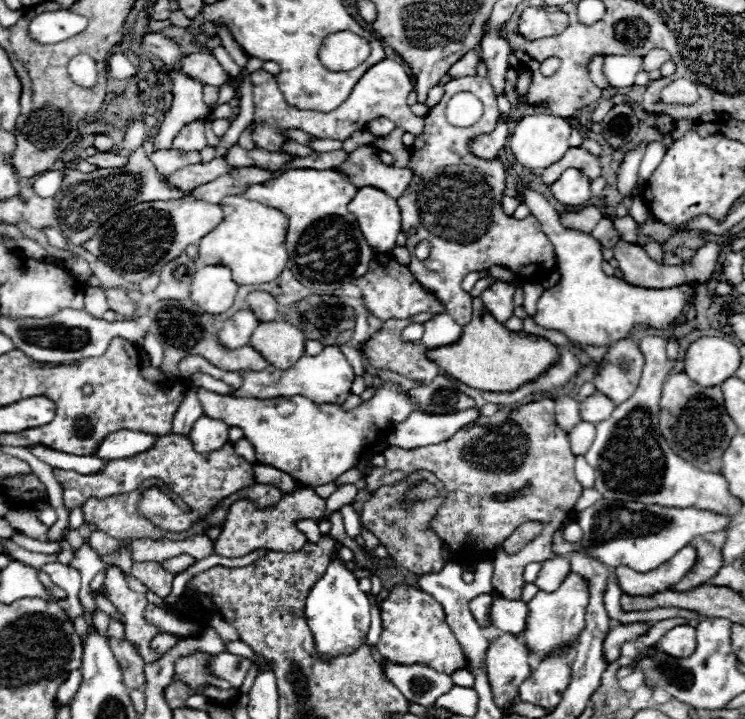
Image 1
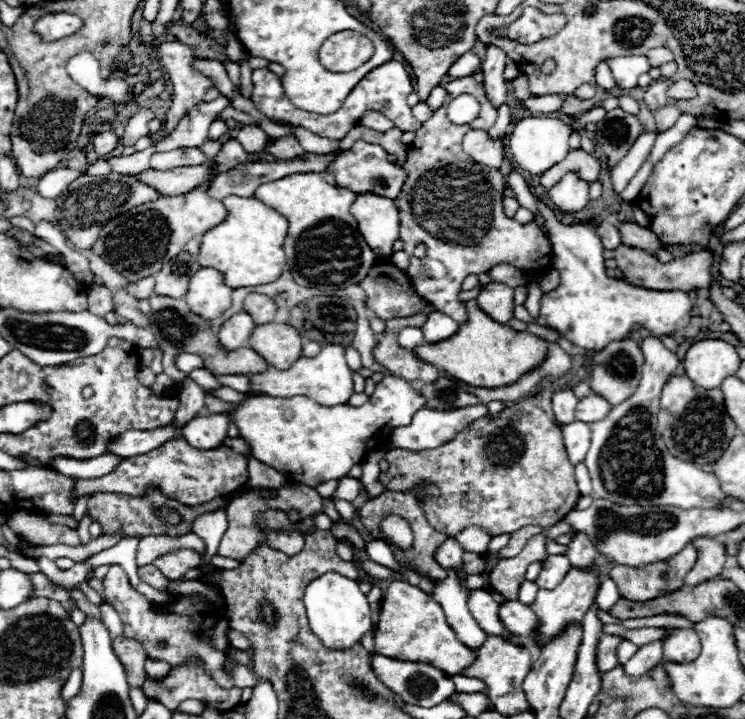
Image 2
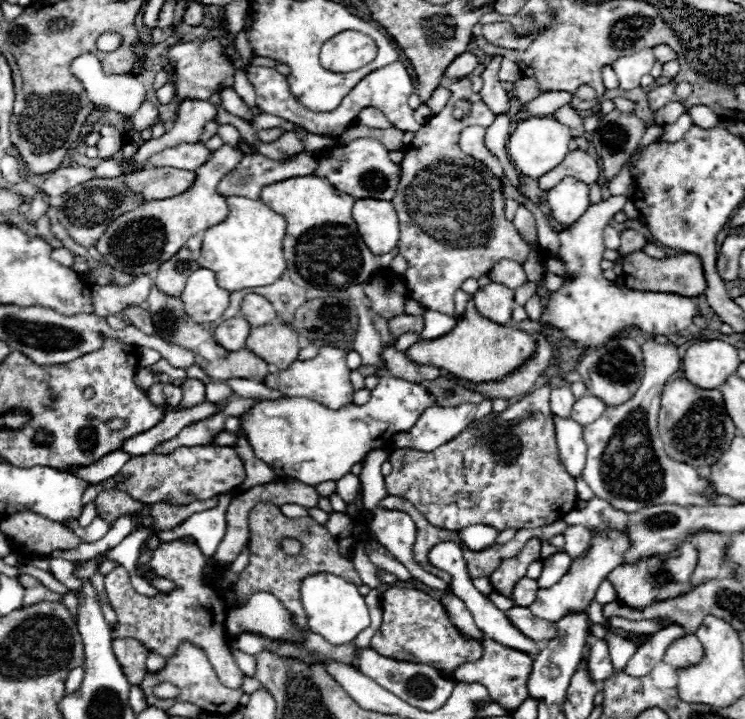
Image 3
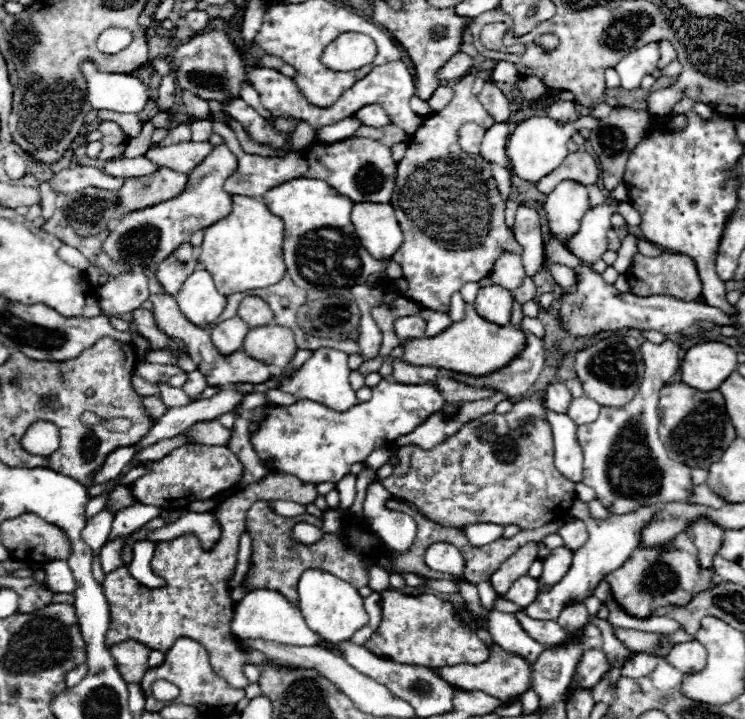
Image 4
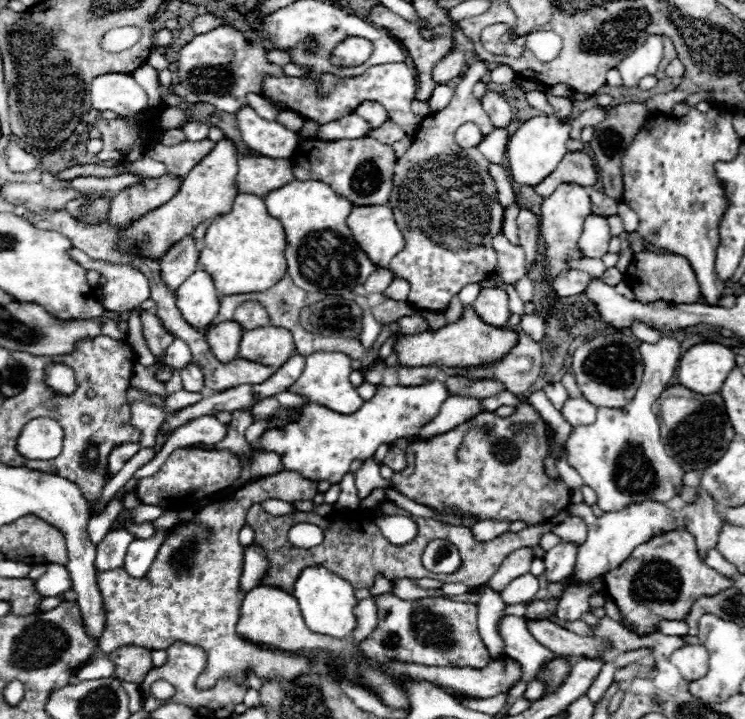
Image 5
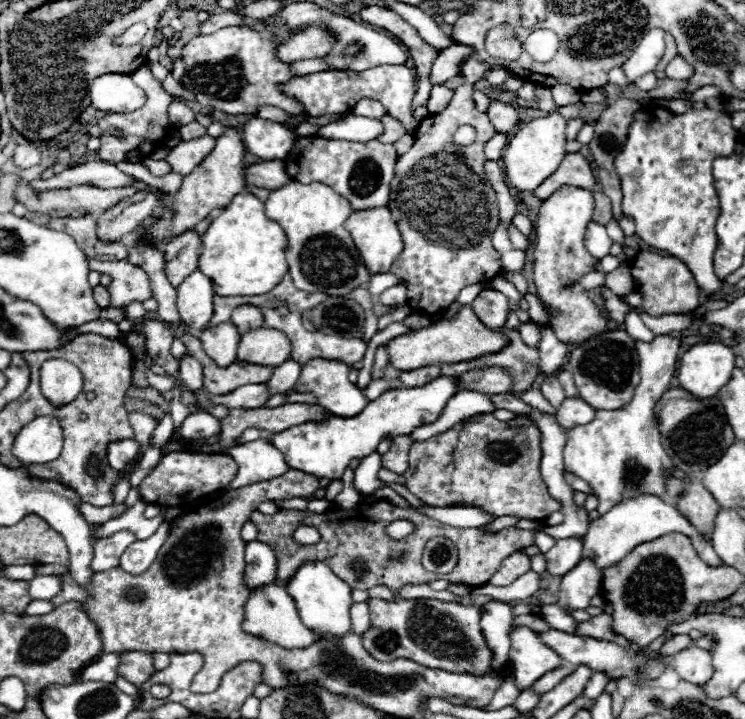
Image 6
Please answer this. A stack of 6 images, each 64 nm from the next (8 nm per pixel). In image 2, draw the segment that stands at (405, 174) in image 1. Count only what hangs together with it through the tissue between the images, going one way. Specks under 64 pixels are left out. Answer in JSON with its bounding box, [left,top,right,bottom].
[326,140,406,198]

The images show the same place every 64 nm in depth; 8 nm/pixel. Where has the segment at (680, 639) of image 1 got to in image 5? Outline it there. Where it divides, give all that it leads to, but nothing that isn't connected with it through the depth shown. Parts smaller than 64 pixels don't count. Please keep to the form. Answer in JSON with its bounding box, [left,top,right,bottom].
[670,644,710,680]

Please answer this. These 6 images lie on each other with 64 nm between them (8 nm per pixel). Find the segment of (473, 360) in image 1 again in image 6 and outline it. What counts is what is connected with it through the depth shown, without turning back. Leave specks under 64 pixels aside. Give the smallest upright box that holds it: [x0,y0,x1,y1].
[388,306,508,370]

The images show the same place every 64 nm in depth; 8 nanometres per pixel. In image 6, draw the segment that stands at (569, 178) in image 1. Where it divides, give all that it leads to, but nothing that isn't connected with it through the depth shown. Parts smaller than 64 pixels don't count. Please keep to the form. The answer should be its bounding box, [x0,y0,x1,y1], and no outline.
[534,186,610,344]

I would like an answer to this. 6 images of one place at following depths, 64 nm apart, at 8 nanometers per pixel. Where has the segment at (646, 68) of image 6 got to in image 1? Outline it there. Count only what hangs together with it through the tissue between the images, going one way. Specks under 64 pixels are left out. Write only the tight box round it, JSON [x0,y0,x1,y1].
[604,56,642,88]

